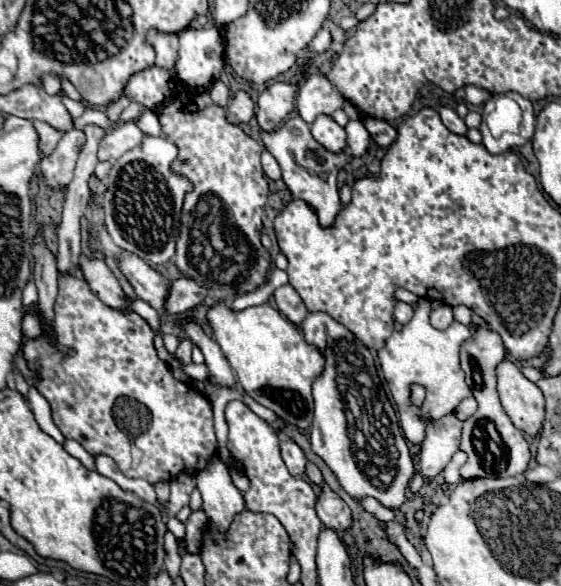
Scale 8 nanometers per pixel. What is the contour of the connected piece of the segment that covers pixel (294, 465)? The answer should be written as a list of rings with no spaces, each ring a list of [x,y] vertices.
[[[288,440],[288,442],[282,442],[280,448],[282,448],[282,458],[284,458],[286,466],[288,466],[288,472],[290,472],[292,476],[304,476],[306,456],[304,456],[304,452],[300,450],[300,446],[294,444],[292,440]]]

